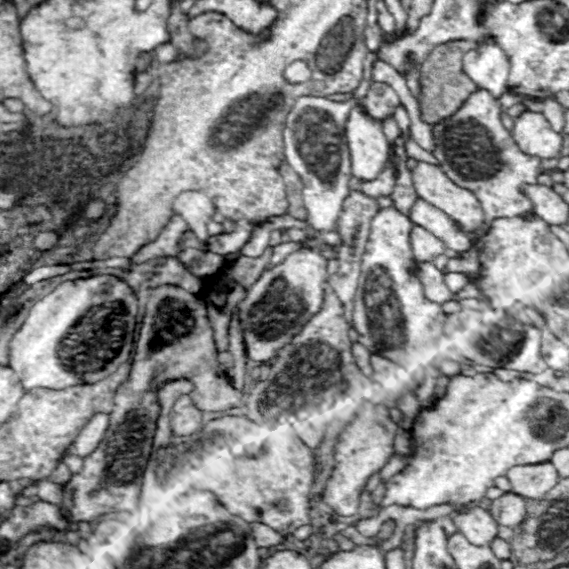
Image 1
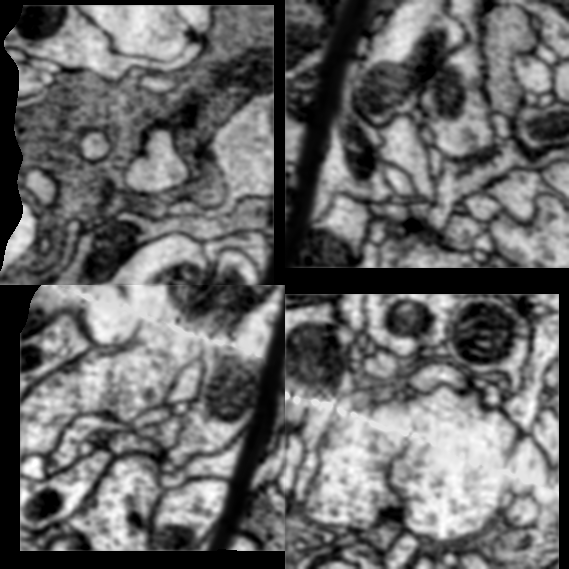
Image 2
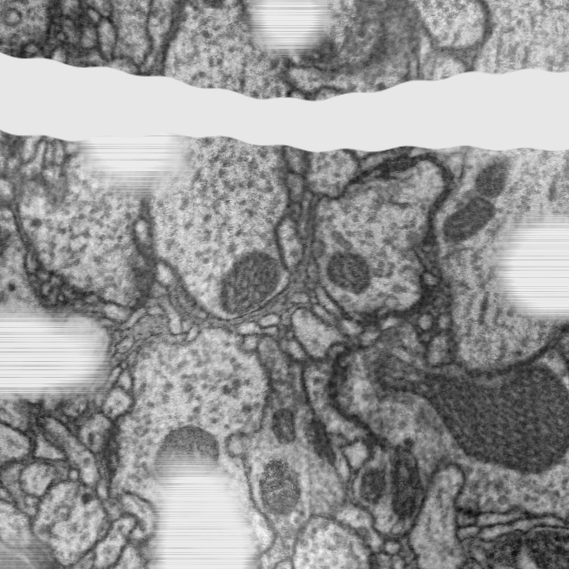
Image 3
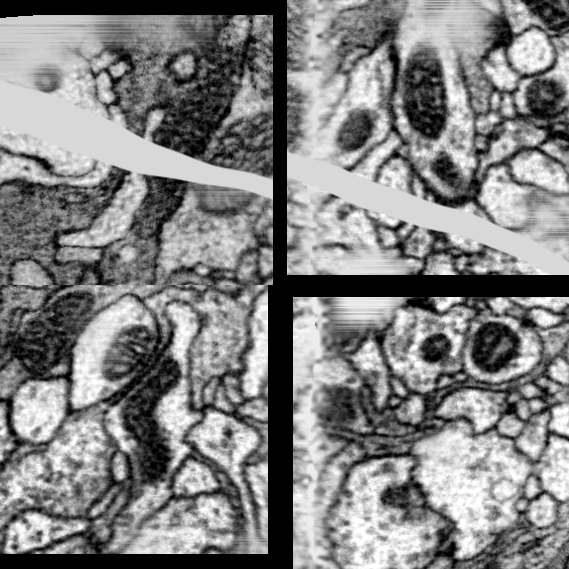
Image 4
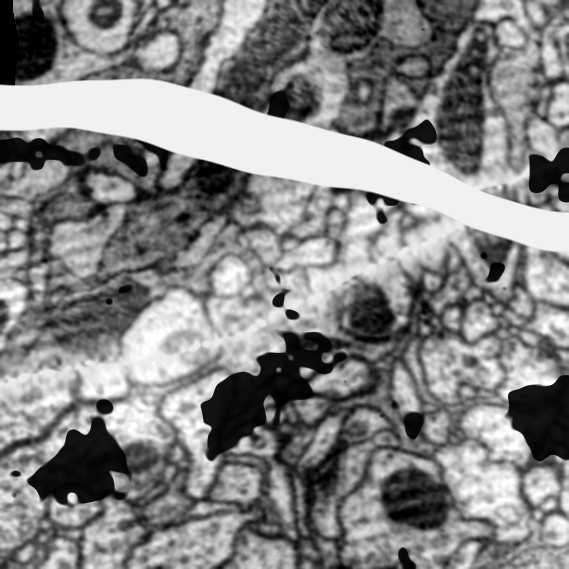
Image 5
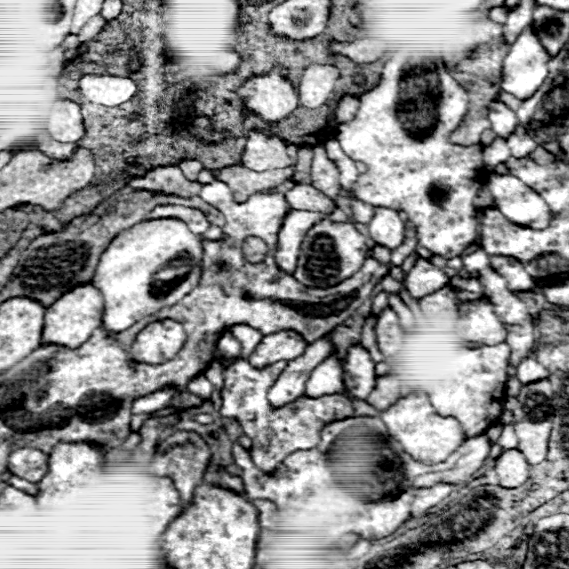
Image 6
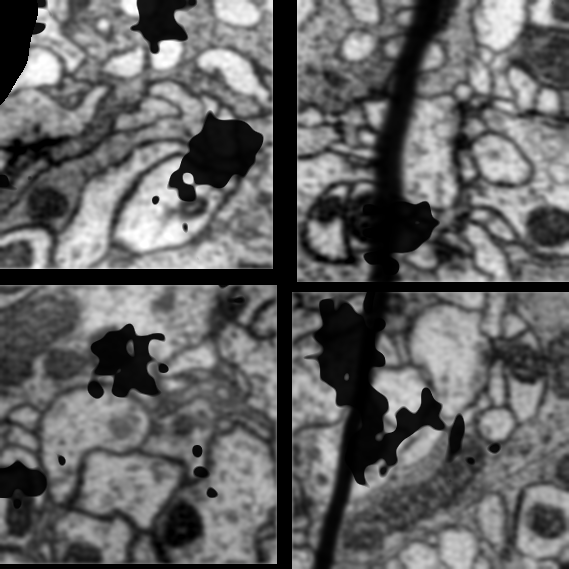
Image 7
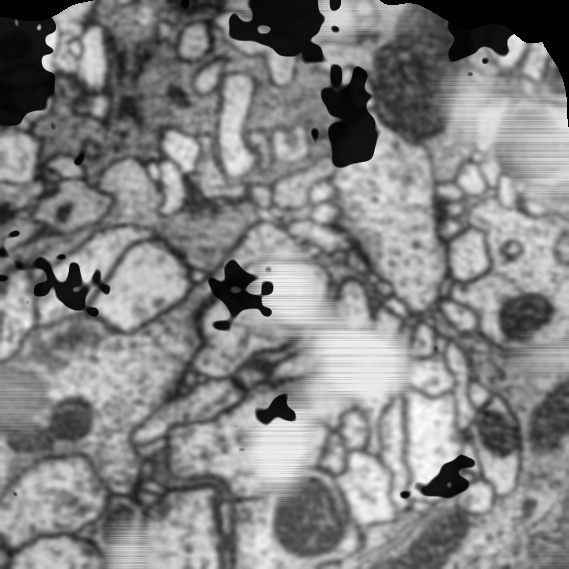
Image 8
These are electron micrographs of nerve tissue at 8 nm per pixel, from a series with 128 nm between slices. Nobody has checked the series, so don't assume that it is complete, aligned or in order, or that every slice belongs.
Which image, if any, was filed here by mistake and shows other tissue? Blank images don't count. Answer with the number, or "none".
3

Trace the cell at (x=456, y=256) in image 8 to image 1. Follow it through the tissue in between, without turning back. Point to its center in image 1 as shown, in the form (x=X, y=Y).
(x=548, y=203)

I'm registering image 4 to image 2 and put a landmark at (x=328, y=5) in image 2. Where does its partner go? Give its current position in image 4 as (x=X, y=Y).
(x=217, y=78)

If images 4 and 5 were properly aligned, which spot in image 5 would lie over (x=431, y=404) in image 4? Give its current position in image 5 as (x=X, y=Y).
(x=457, y=417)

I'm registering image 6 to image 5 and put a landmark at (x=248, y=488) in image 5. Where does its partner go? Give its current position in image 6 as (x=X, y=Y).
(x=201, y=452)

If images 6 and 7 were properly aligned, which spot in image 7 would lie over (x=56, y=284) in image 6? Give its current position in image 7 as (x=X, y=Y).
(x=53, y=228)

